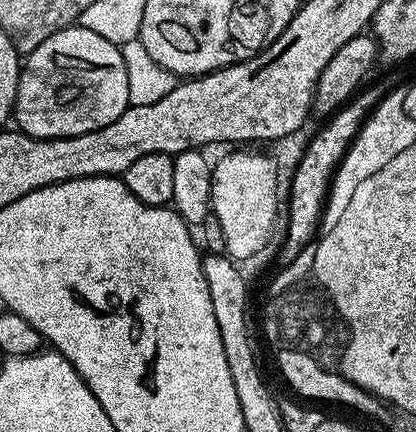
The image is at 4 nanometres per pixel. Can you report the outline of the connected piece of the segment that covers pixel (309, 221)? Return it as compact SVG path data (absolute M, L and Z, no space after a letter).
M376 82L373 86L365 85L355 97L345 102L325 121L328 123L313 136L312 143L305 148L304 155L301 156L300 163L297 164L296 171L292 174L292 199L288 202L288 235L285 236L284 247L280 250L279 265L281 267L292 263L303 246L313 241L312 233L316 230L316 221L322 218L322 211L326 206L324 197L328 194L328 186L330 190L330 183L333 181L340 162L348 153L353 140L368 121L373 110L389 92L390 86L384 82Z

